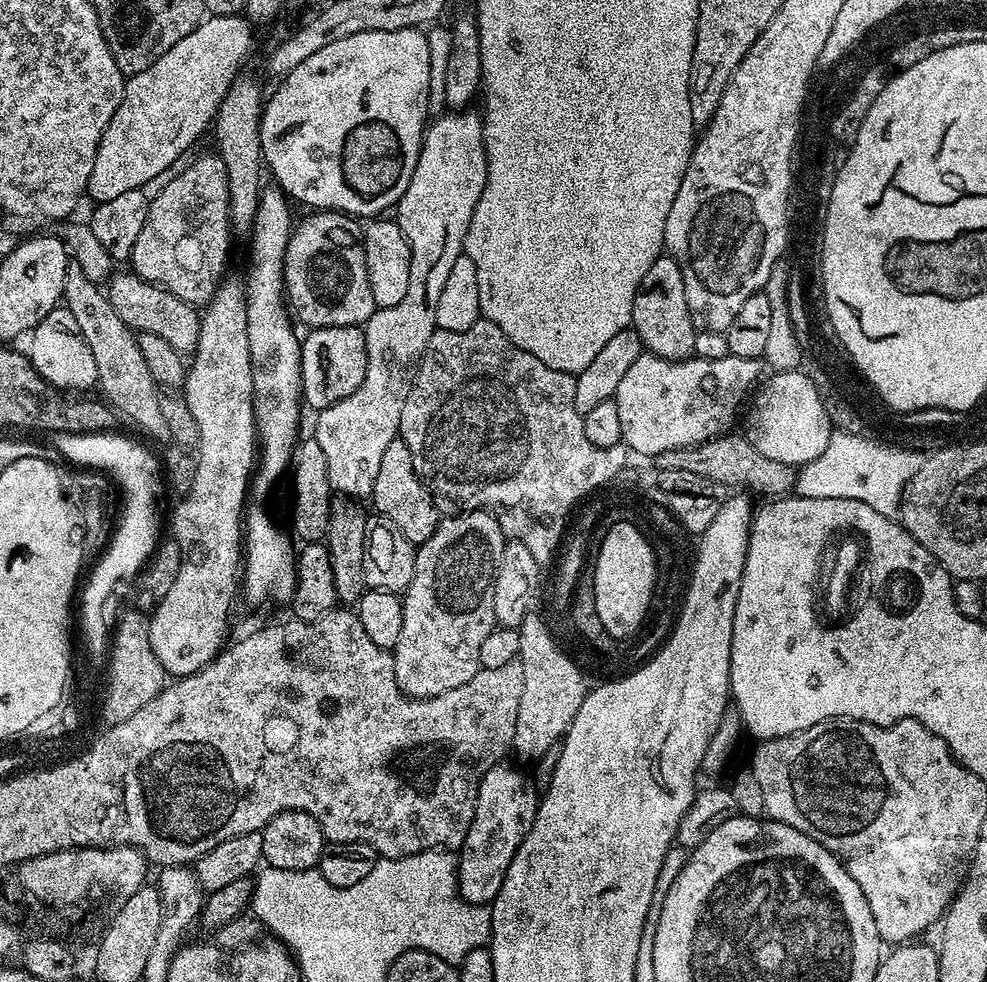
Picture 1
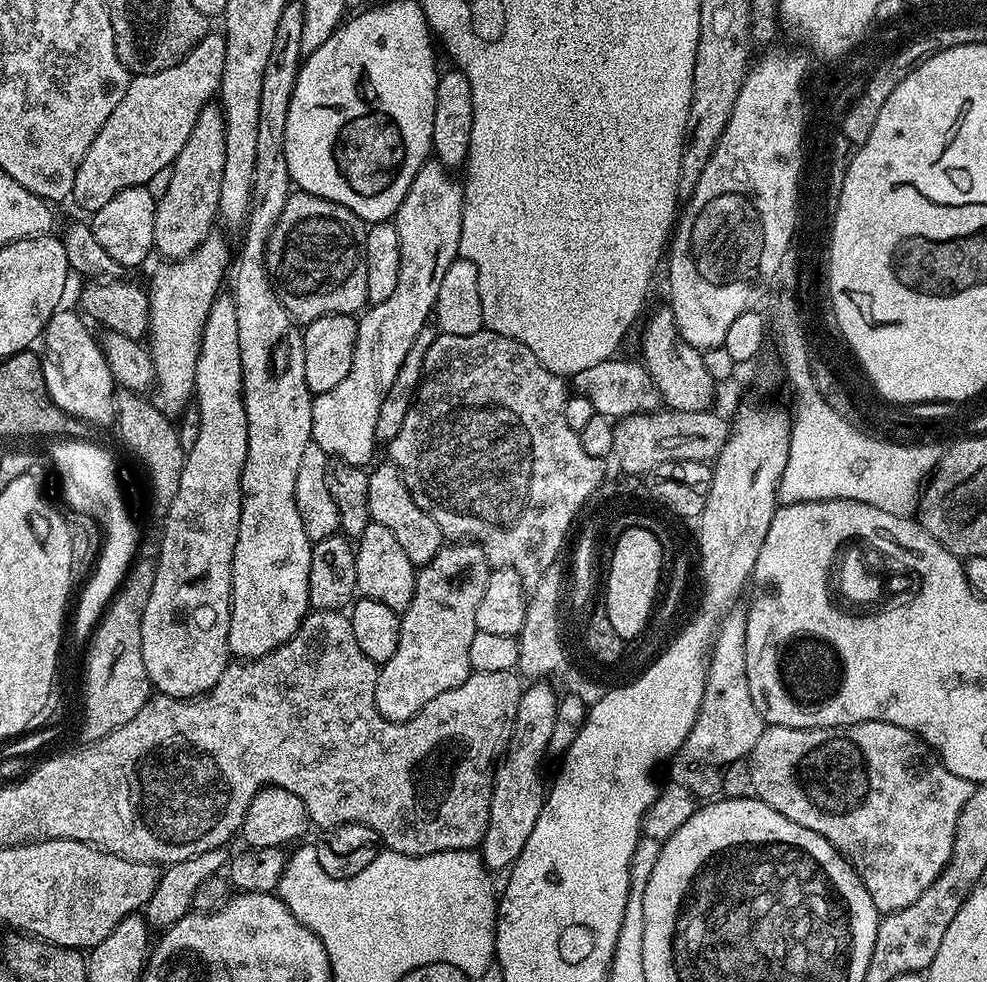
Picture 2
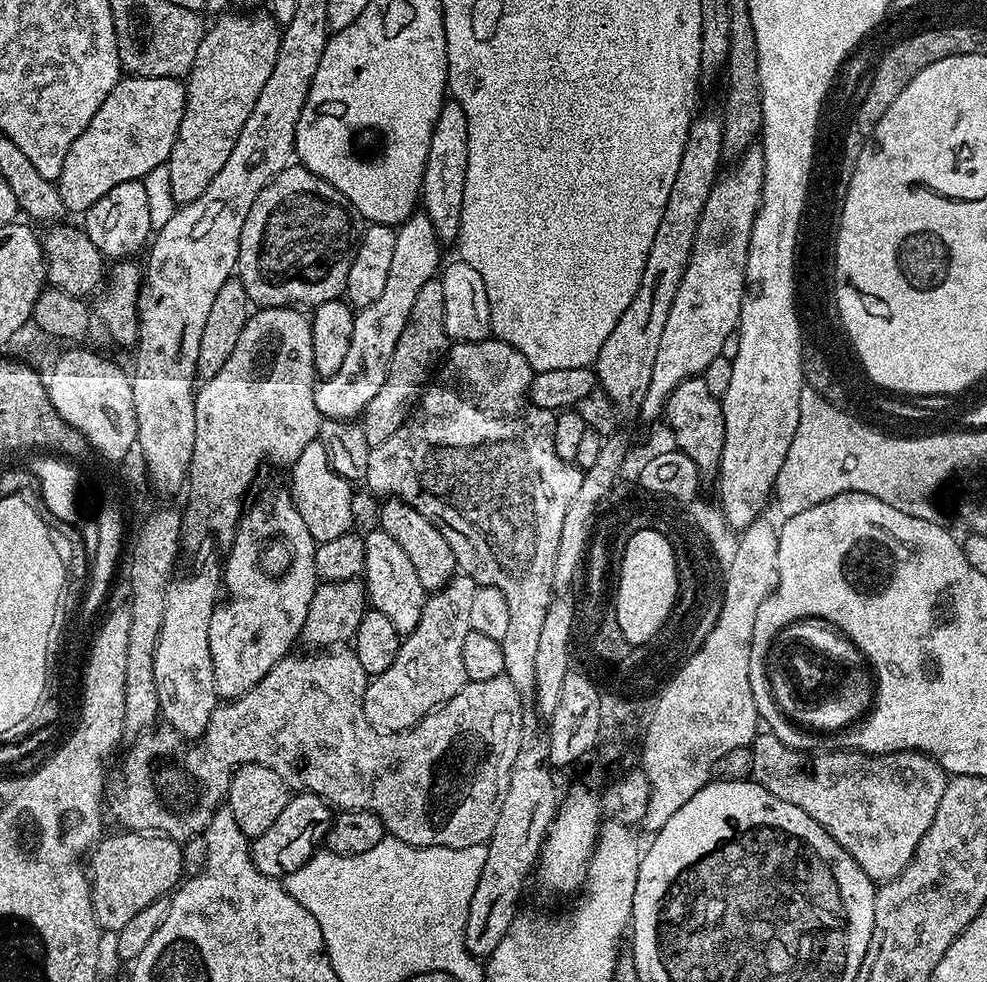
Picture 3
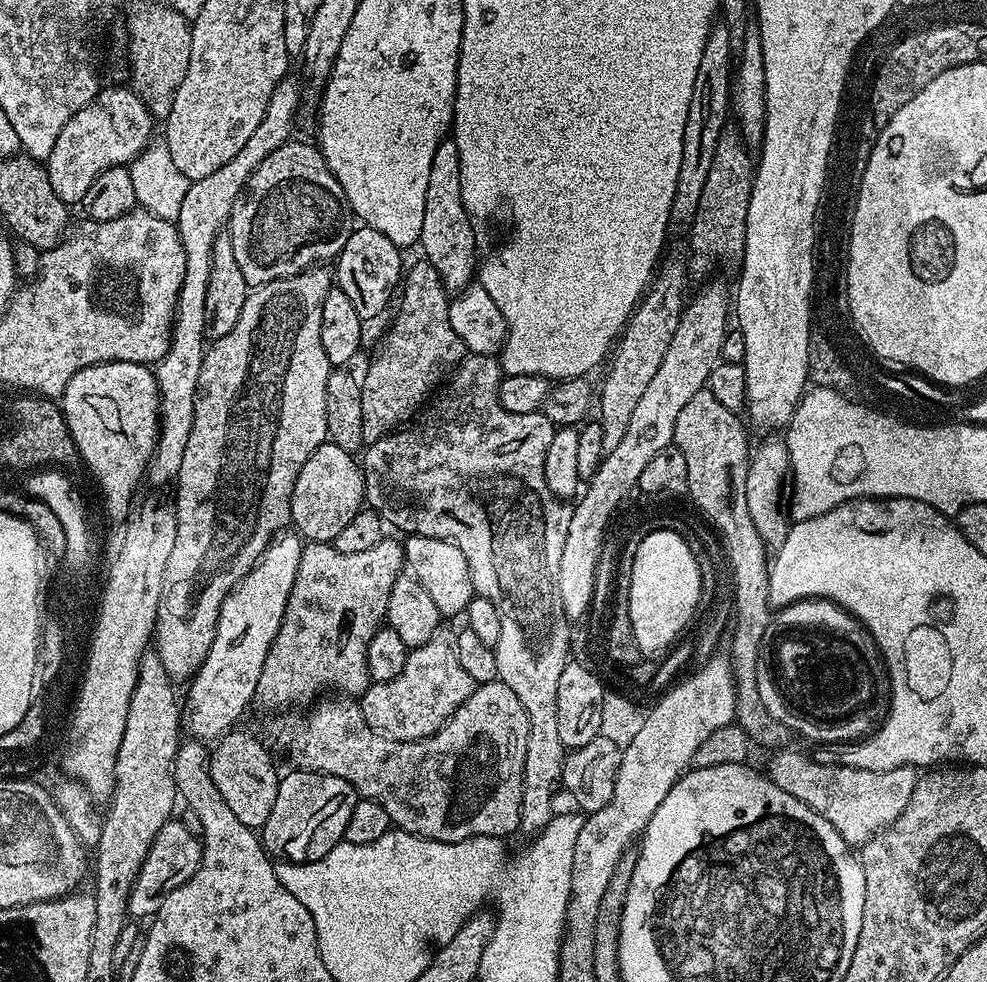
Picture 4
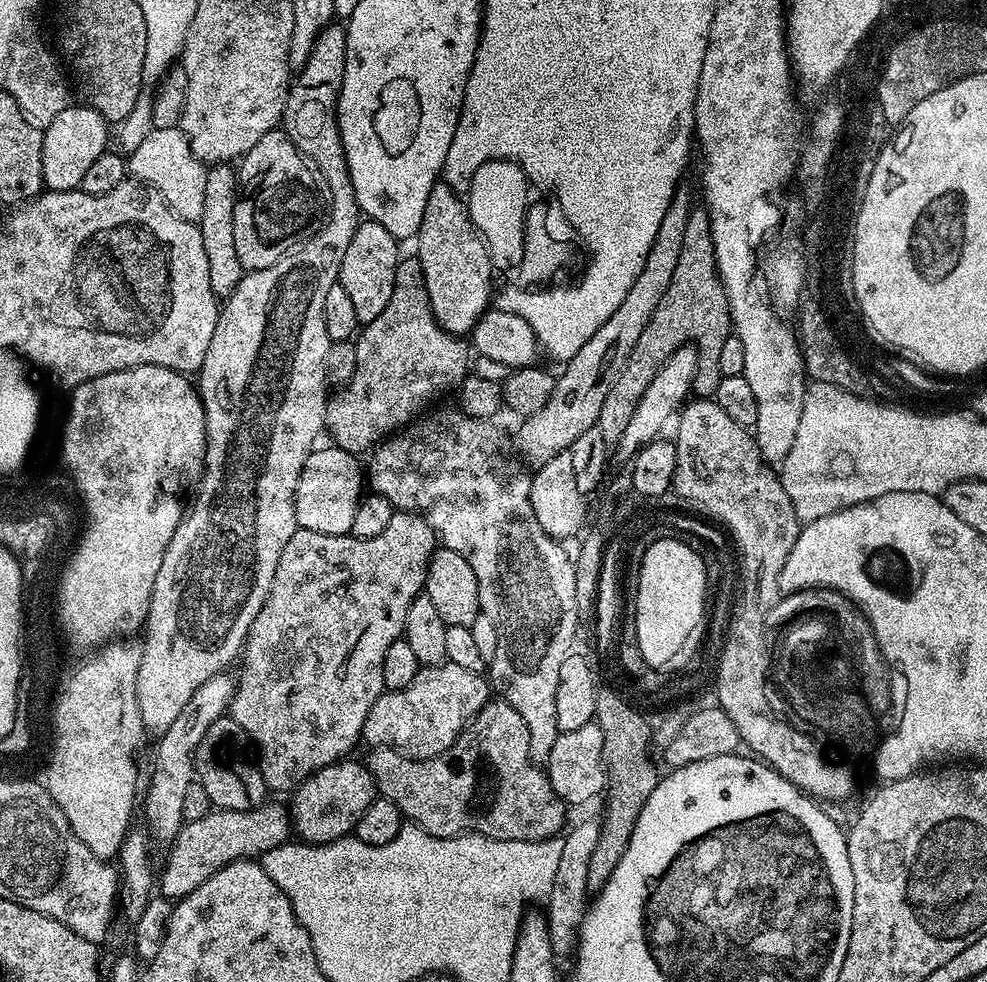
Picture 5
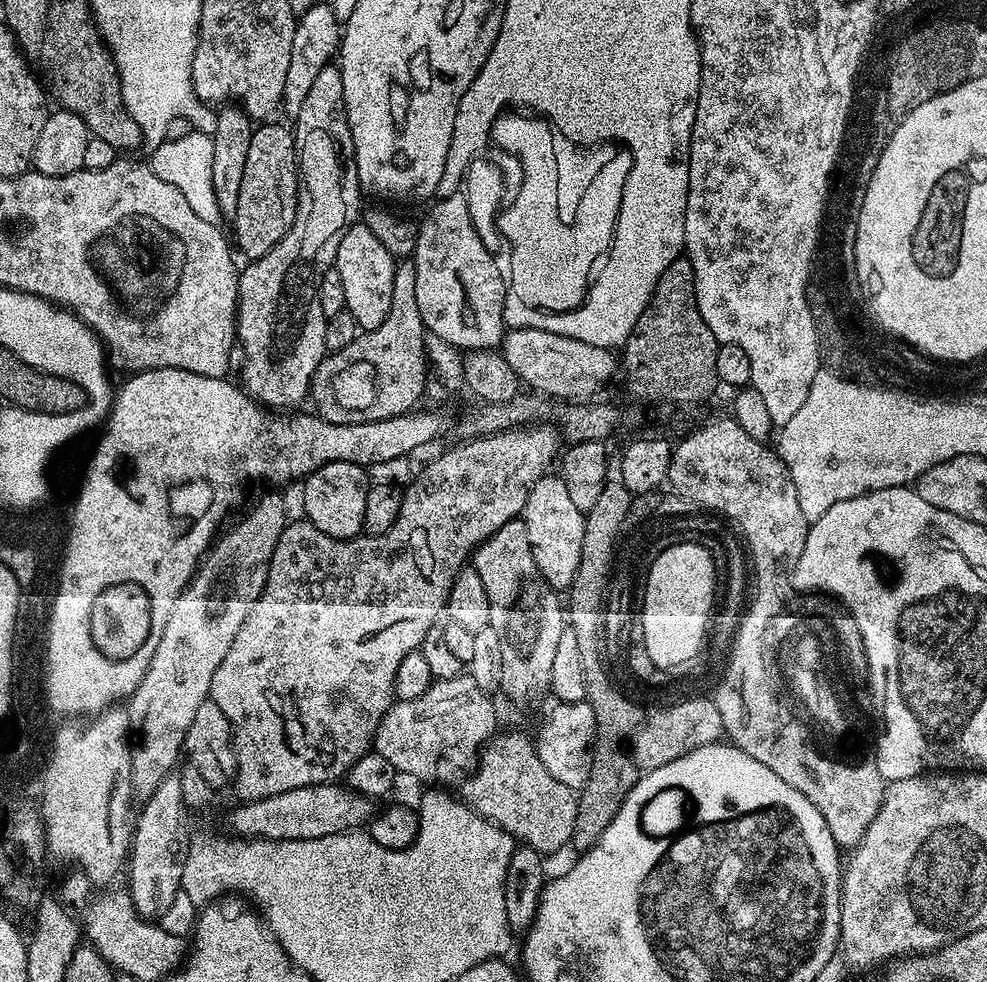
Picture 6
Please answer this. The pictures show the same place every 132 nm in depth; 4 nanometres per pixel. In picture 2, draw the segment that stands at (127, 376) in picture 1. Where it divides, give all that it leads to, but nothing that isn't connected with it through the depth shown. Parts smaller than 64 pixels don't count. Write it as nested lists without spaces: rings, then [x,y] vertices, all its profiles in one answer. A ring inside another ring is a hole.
[[[121,391],[116,397],[114,428],[120,431],[125,446],[144,463],[148,471],[148,484],[152,487],[152,508],[157,512],[157,517],[163,518],[170,510],[170,502],[174,502],[174,494],[178,494],[178,481],[182,478],[186,455],[182,442],[178,442],[176,424],[159,412],[151,399],[134,392]]]

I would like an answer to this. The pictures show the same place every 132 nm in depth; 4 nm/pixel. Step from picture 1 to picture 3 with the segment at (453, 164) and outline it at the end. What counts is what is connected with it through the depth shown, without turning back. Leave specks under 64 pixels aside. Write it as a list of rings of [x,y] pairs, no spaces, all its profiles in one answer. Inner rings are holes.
[[[423,210],[409,216],[396,228],[390,275],[386,277],[382,295],[370,302],[370,306],[355,313],[354,334],[350,334],[350,350],[346,353],[338,374],[317,383],[316,401],[321,417],[355,421],[374,402],[374,394],[381,392],[382,382],[386,382],[394,346],[398,346],[398,338],[402,338],[406,322],[417,311],[422,286],[441,271],[440,248],[442,241],[436,237],[434,226]]]

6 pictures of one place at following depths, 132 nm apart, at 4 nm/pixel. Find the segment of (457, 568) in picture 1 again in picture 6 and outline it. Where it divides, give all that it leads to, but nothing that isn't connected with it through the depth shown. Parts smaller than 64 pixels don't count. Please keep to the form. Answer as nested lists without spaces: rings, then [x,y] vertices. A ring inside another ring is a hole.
[[[461,674],[454,678],[446,678],[445,680],[433,680],[431,686],[426,690],[426,694],[422,694],[418,698],[410,698],[409,700],[396,700],[392,707],[389,708],[387,714],[382,718],[382,722],[376,731],[374,741],[374,751],[382,754],[382,758],[386,758],[386,762],[390,762],[390,766],[396,768],[397,773],[413,776],[416,780],[456,780],[463,781],[464,777],[469,775],[475,769],[481,755],[482,749],[489,740],[492,739],[496,728],[496,708],[492,705],[493,697],[489,693],[483,692],[478,686],[478,682],[474,682],[471,674]]]

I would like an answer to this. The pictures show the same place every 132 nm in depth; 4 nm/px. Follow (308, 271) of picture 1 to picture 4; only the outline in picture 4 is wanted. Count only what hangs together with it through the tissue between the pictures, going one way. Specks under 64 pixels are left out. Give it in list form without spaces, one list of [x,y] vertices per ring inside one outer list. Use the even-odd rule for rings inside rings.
[[[293,138],[287,144],[278,146],[278,150],[274,150],[274,154],[262,158],[258,170],[254,170],[254,174],[246,182],[246,186],[241,190],[239,198],[234,202],[232,217],[228,219],[226,225],[226,235],[234,242],[234,255],[236,261],[238,261],[238,267],[242,269],[242,278],[246,278],[249,289],[254,289],[261,288],[263,284],[269,284],[275,280],[281,280],[287,276],[305,272],[308,268],[319,265],[321,262],[335,261],[336,257],[340,255],[342,246],[346,246],[346,238],[350,238],[350,234],[357,227],[358,221],[350,206],[350,202],[346,198],[346,194],[342,190],[338,178],[334,178],[330,166],[326,166],[324,155],[320,152],[319,147],[315,143],[303,144],[299,138]]]

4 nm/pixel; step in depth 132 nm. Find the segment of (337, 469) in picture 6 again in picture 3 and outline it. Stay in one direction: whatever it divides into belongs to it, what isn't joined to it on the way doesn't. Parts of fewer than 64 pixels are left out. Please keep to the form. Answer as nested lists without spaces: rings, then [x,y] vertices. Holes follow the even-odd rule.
[[[319,439],[310,442],[310,446],[306,446],[302,454],[298,454],[296,461],[290,465],[290,472],[292,472],[292,484],[290,483],[292,501],[294,506],[298,506],[298,514],[302,514],[302,522],[306,522],[306,530],[310,530],[317,544],[330,542],[330,538],[338,538],[353,531],[353,485],[330,466],[326,446]]]

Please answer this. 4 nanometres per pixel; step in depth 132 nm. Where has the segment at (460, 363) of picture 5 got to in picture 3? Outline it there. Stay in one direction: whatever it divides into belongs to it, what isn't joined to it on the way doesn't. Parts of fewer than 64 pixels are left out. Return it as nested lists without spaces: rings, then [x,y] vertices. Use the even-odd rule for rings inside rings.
[[[434,278],[422,286],[418,314],[413,314],[406,322],[402,338],[398,338],[398,346],[394,346],[386,382],[382,382],[381,392],[374,394],[374,402],[362,414],[362,427],[372,444],[386,442],[386,438],[390,438],[394,430],[403,426],[449,346],[443,313],[442,284],[438,278]]]

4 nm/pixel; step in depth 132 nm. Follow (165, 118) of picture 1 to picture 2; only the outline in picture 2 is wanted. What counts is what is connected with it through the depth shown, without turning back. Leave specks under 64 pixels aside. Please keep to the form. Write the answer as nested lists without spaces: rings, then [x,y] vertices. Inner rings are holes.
[[[212,30],[202,38],[202,42],[198,42],[198,46],[194,46],[194,50],[190,50],[174,66],[170,66],[166,70],[158,70],[149,76],[133,75],[129,79],[126,98],[122,98],[122,102],[118,102],[118,106],[114,106],[114,114],[110,114],[110,118],[106,118],[106,126],[102,126],[102,130],[98,130],[98,138],[94,138],[94,142],[90,142],[90,150],[86,150],[86,158],[82,158],[82,166],[78,166],[78,174],[74,174],[71,199],[73,201],[76,200],[78,207],[85,208],[85,213],[88,214],[97,212],[102,206],[106,206],[106,202],[110,202],[110,198],[114,198],[114,194],[118,194],[127,188],[147,186],[150,178],[154,178],[154,174],[158,174],[158,170],[171,168],[174,161],[178,158],[182,146],[186,146],[186,138],[190,138],[190,130],[194,130],[194,122],[198,122],[198,114],[202,112],[207,104],[213,103],[214,97],[219,93],[222,66],[224,65],[225,58],[226,42],[224,37],[219,31]]]

